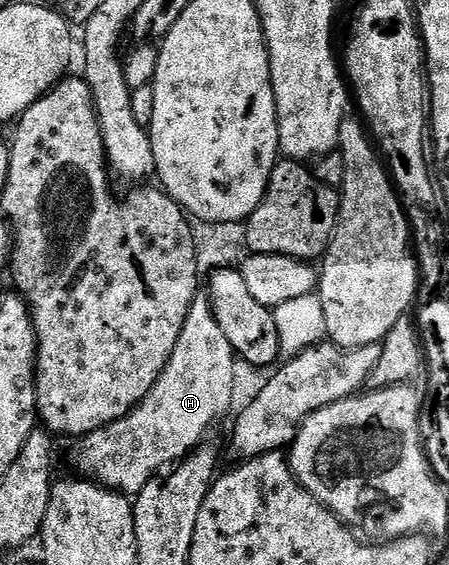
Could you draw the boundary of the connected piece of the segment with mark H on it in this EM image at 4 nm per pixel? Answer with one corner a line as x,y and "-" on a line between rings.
198,295
187,316
187,322
179,336
179,342
163,370
163,374
155,382
155,386
143,398
138,408
114,424
100,428
84,437
81,449
77,452
77,468
82,477
113,489
122,494
136,494
147,486
150,480
158,475
164,464
176,465
194,450
201,447
205,436
233,408
232,390
234,389
234,369
239,359
233,351
231,342
223,330
219,330
217,313
213,311
210,297

